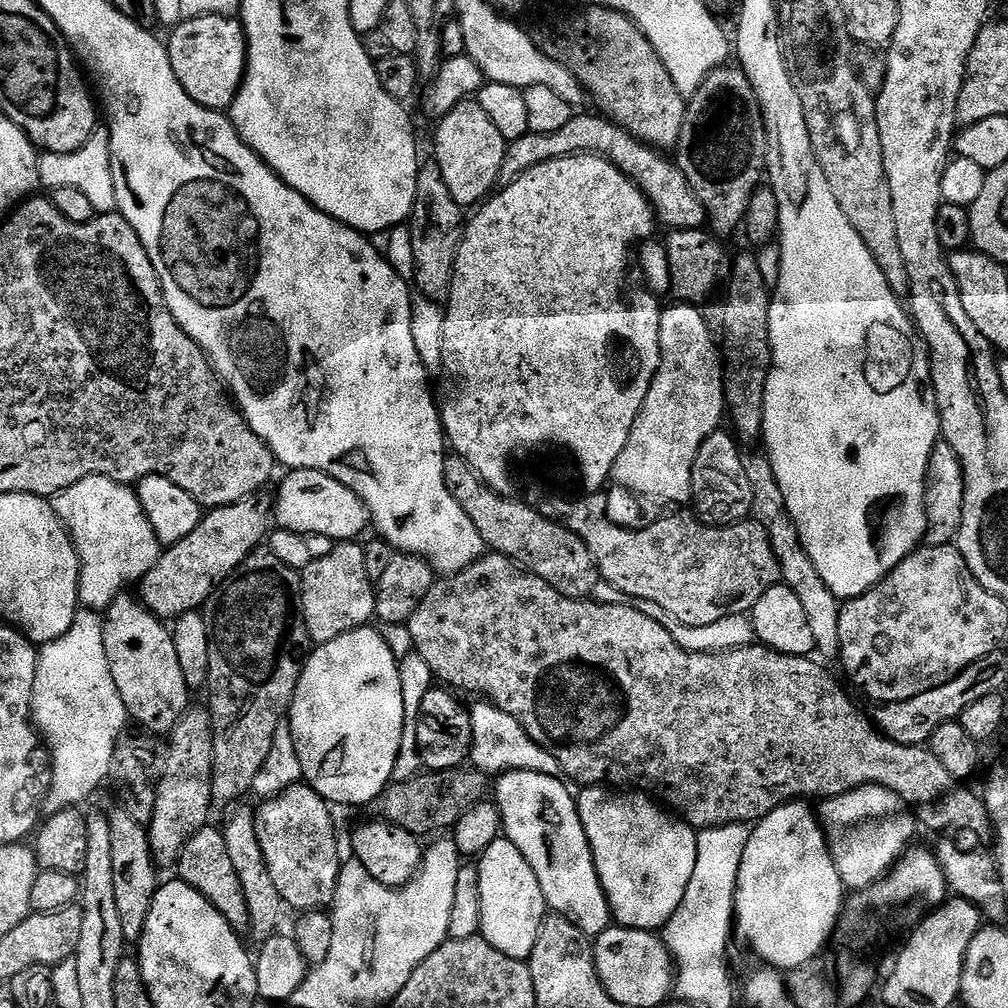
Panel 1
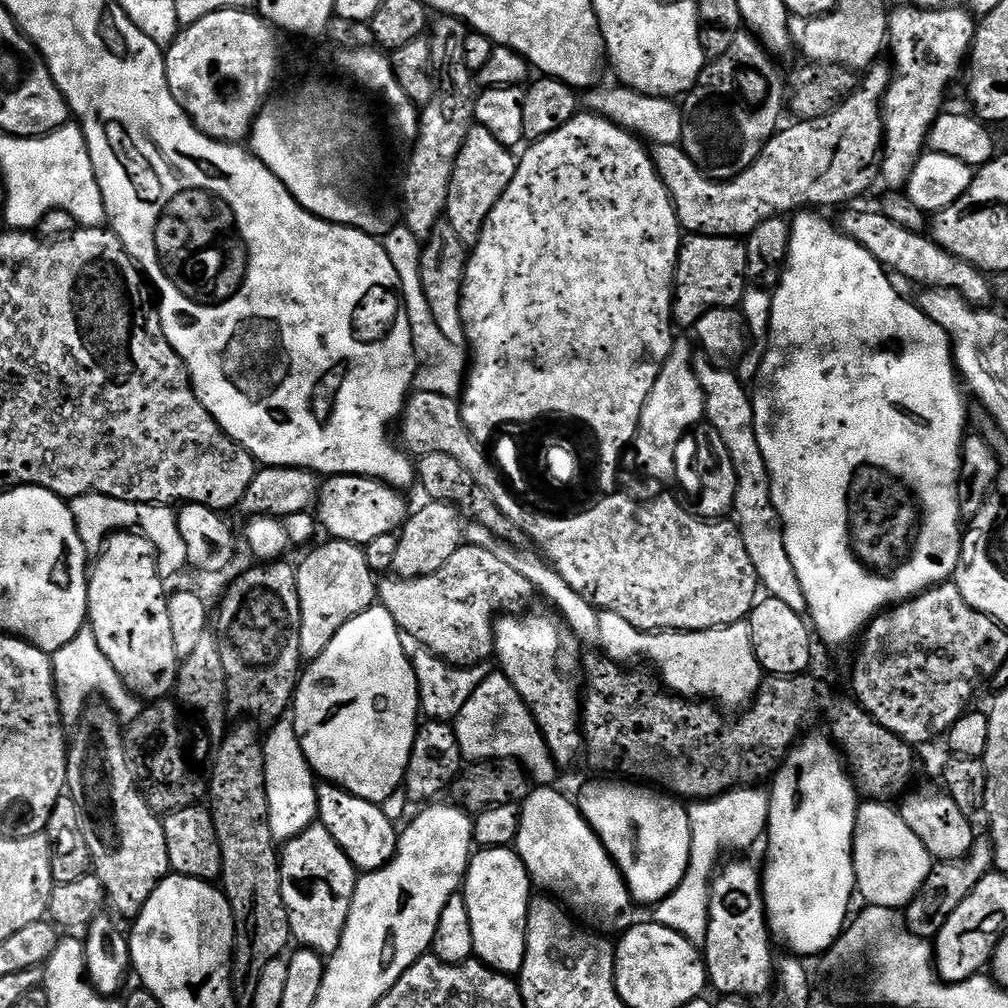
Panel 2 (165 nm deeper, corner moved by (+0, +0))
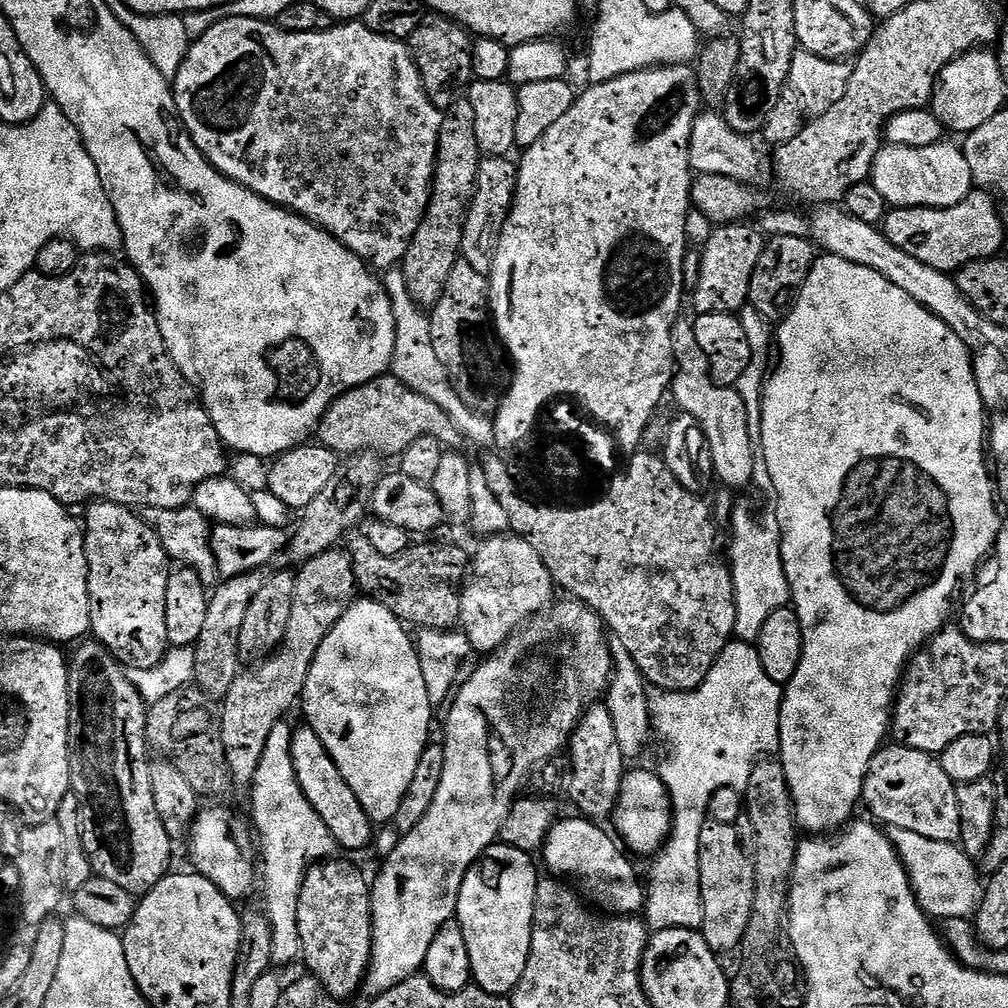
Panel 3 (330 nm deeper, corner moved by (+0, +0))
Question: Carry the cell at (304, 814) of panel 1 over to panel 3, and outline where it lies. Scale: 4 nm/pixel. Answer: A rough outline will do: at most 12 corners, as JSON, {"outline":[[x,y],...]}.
{"outline":[[352,864],[312,865],[300,955],[348,1000],[372,961],[372,889]]}

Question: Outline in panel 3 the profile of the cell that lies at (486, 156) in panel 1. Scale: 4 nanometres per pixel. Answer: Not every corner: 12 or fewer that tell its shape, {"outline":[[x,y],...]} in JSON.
{"outline":[[484,156],[460,255],[491,276],[518,168]]}

